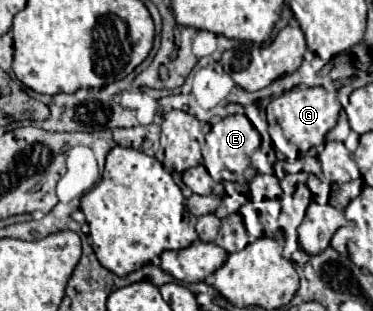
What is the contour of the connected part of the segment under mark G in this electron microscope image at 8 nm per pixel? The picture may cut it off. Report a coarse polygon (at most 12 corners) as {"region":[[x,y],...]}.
{"region":[[294,87],[266,107],[287,173],[324,143],[340,101],[324,87]]}

